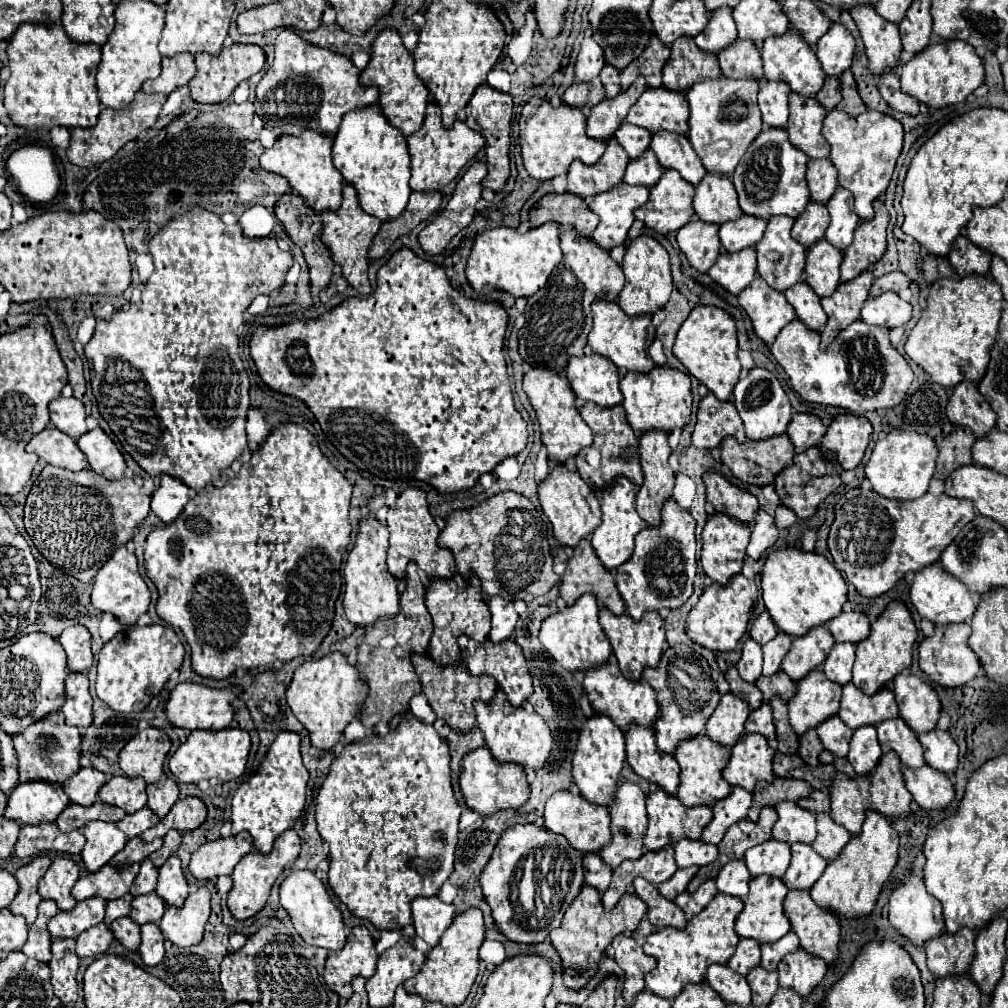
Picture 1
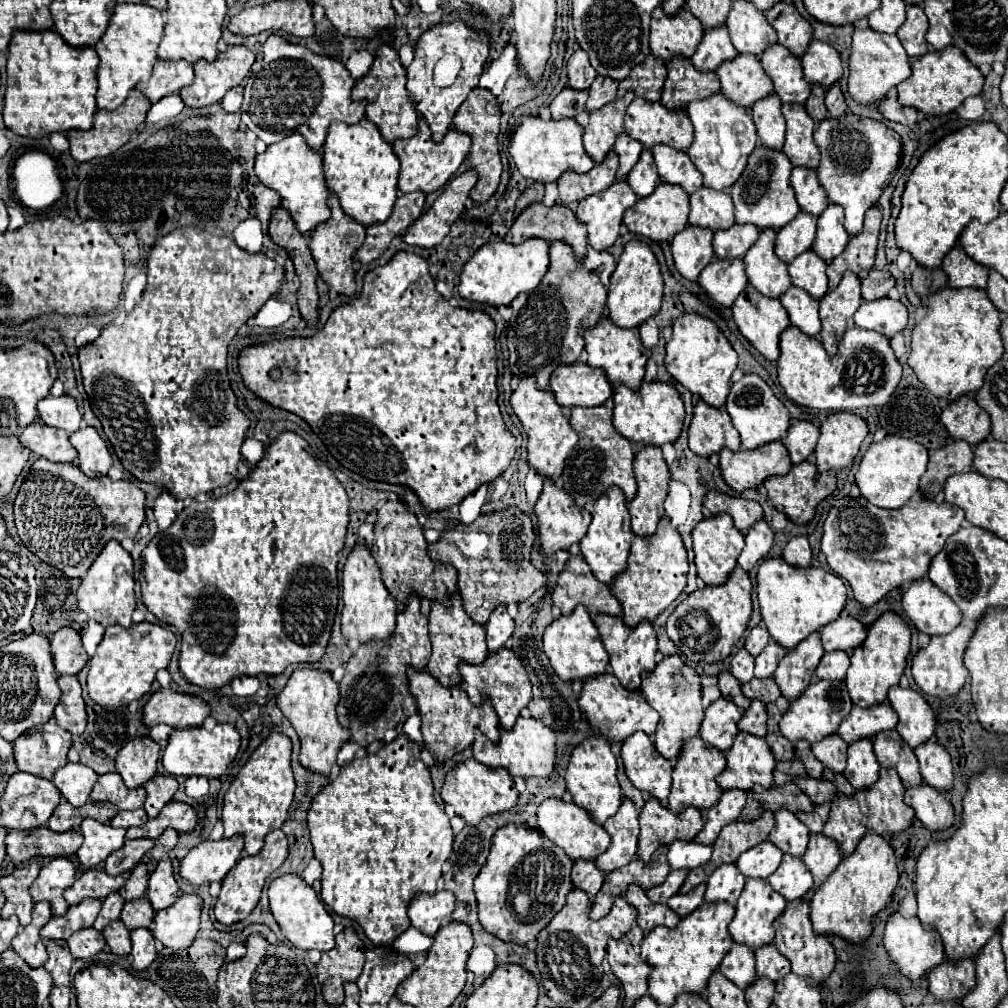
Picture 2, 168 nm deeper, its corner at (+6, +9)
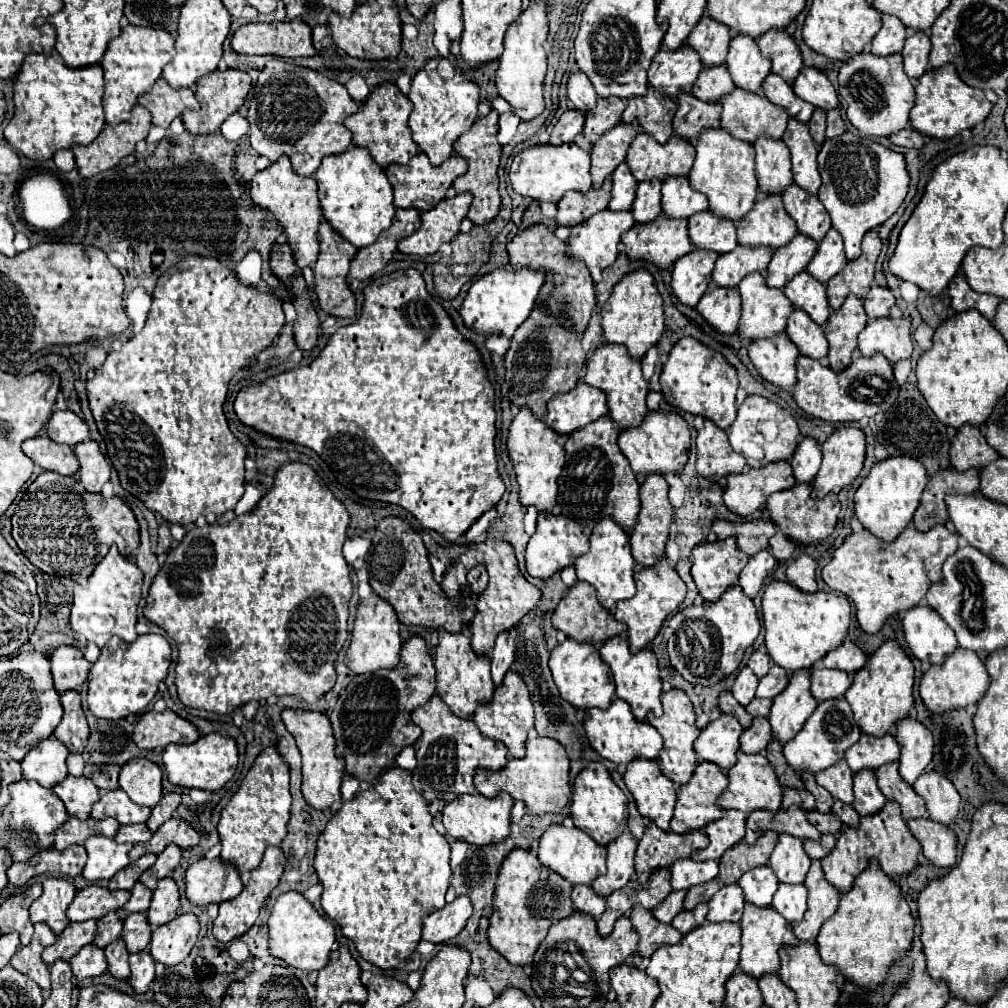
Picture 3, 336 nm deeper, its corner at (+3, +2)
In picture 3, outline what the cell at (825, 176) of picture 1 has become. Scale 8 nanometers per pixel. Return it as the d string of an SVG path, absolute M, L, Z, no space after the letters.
M791 184L791 188L783 192L783 204L791 218L797 222L801 234L815 238L817 242L823 240L823 236L831 228L831 218L827 216L827 210L823 208L823 204L819 204L819 198L815 194Z

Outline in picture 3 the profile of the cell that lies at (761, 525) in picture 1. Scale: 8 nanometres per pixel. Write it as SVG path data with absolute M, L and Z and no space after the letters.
M761 550L755 556L749 558L747 566L743 568L739 576L739 586L749 598L755 598L755 594L761 590L765 578L771 574L775 566L775 558L769 554L769 550Z

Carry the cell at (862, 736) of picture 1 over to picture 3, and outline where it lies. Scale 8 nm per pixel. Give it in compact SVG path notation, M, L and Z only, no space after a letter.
M859 772L859 776L853 776L853 792L855 792L853 808L861 816L879 812L887 800L883 792L879 792L875 772Z

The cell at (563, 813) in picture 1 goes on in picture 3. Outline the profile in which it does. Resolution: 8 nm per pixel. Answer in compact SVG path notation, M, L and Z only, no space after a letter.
M551 824L541 836L537 856L553 872L561 874L575 886L575 884L591 884L599 874L605 872L607 848L601 844L595 844L595 840L591 840L591 836L587 836L581 828L575 828L575 826L569 828L565 824Z

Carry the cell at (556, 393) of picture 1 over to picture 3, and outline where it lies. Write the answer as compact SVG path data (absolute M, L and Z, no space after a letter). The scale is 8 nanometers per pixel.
M519 410L509 428L509 456L515 464L517 482L521 486L521 504L535 506L539 512L551 512L557 500L557 478L563 470L565 448L559 444L559 434L553 428L547 428L531 410Z

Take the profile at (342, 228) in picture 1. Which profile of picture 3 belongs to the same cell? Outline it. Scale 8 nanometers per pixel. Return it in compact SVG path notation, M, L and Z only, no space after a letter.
M323 220L319 226L319 242L321 242L321 250L319 250L319 258L313 266L319 304L325 312L329 312L333 316L351 318L351 316L355 316L355 294L349 290L347 274L349 274L349 262L357 254L357 248L353 244L347 244L347 240L343 240L339 236L339 232L331 232L331 226L327 224L327 220Z

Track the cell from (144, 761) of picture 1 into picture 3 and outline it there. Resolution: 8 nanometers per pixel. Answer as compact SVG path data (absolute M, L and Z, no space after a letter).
M135 758L123 764L119 774L119 786L135 804L153 808L163 794L161 778L163 770L159 768L159 764L149 758Z

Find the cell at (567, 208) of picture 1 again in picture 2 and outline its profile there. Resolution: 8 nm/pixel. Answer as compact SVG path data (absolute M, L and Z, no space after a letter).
M532 203L518 215L510 233L512 233L510 243L514 245L520 245L532 237L540 237L548 243L552 241L568 243L574 249L574 257L578 261L586 257L588 249L586 229L572 217L572 211L562 205L544 207L542 203Z

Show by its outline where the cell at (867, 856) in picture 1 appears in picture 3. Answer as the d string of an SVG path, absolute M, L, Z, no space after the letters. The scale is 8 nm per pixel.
M869 860L869 866L855 878L851 890L841 894L837 912L819 930L819 956L825 964L837 966L847 980L865 988L877 988L883 984L889 964L903 950L911 948L913 926L915 920L899 884L879 868L877 860Z

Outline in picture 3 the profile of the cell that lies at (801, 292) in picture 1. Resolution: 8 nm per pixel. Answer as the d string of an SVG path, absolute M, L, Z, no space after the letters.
M795 308L787 320L787 336L791 342L799 348L801 354L811 356L815 360L827 356L827 338L823 334L823 328L807 316L807 312Z

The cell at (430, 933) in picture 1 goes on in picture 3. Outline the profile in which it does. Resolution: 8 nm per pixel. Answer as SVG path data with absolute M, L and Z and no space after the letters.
M459 896L453 902L445 904L443 910L435 910L423 922L423 940L433 944L447 942L461 932L467 918L471 916L473 908L467 896Z

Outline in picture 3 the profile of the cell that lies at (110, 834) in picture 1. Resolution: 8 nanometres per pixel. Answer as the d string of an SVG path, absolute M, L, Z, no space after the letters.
M91 836L85 840L87 864L83 868L83 878L89 882L109 880L117 870L129 864L129 850L133 844L117 844L113 838Z

